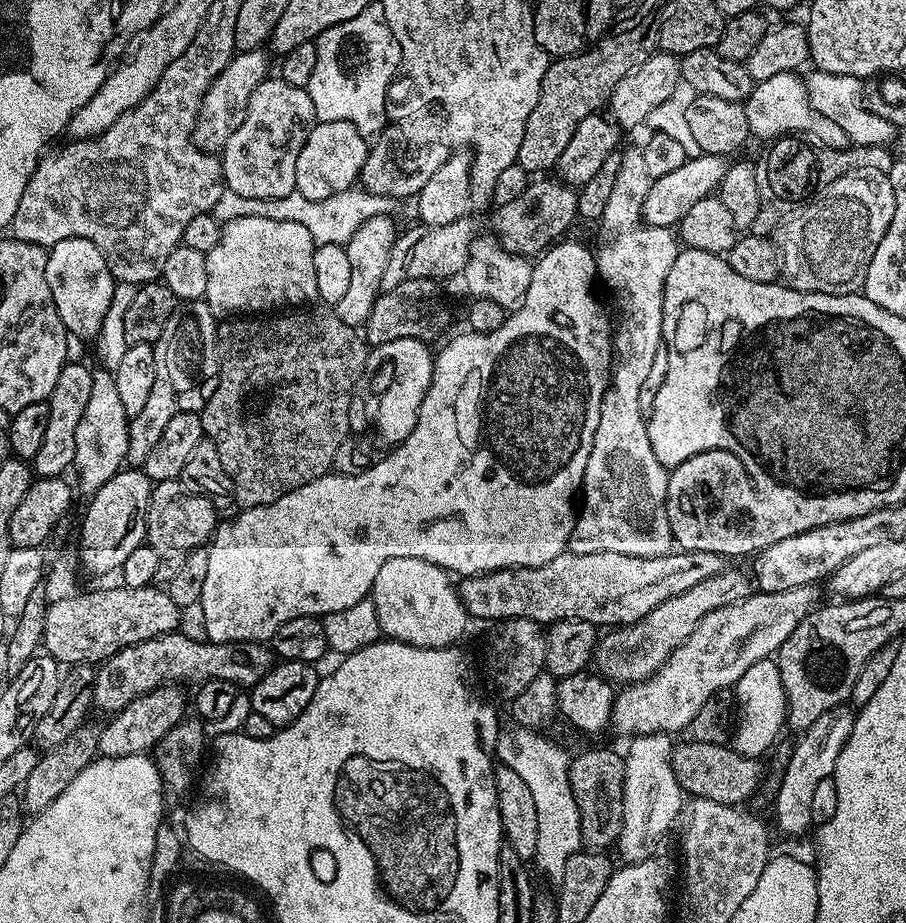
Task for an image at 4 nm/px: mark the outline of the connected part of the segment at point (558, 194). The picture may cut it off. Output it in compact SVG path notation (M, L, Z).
M548 178L533 179L522 198L514 198L514 202L506 202L495 209L491 231L500 245L509 252L517 252L518 255L529 258L539 257L567 233L564 231L572 223L577 223L577 189L559 178L544 179Z

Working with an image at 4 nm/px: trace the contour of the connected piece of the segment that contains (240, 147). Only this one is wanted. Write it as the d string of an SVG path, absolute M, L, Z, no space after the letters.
M279 78L261 80L250 94L242 126L233 130L222 149L227 191L259 200L286 198L295 192L298 154L302 154L308 131L315 123L314 102L310 102L307 88L290 86Z

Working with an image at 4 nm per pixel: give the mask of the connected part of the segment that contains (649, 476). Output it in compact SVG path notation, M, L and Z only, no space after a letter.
M643 147L628 148L619 153L618 178L614 178L614 187L606 210L600 215L599 227L605 228L605 240L600 249L594 252L594 272L612 295L614 312L614 335L612 338L612 374L608 389L602 398L602 410L598 418L598 430L594 430L594 446L590 446L590 458L586 458L586 474L582 485L584 505L579 505L574 516L572 533L568 539L567 551L574 554L602 554L613 552L634 558L657 560L660 556L673 551L670 520L667 518L667 484L669 469L664 469L660 461L657 445L650 442L648 422L645 412L638 406L638 393L642 390L650 366L654 363L654 354L664 342L662 334L662 306L664 305L664 283L670 266L678 251L678 240L671 228L659 228L644 223L644 203L646 194L650 194L653 180L645 165Z

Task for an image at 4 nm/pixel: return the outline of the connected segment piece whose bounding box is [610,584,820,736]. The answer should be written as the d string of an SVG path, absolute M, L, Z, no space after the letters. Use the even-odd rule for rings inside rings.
M807 584L794 586L794 590L778 590L777 592L753 591L742 602L727 604L706 614L697 624L688 638L678 646L669 658L652 676L642 681L629 683L615 693L612 702L611 727L620 732L645 736L650 732L676 734L679 728L687 729L692 720L702 710L702 706L717 693L731 689L754 666L754 662L775 657L780 647L794 634L796 629L817 607L820 596L819 587Z

